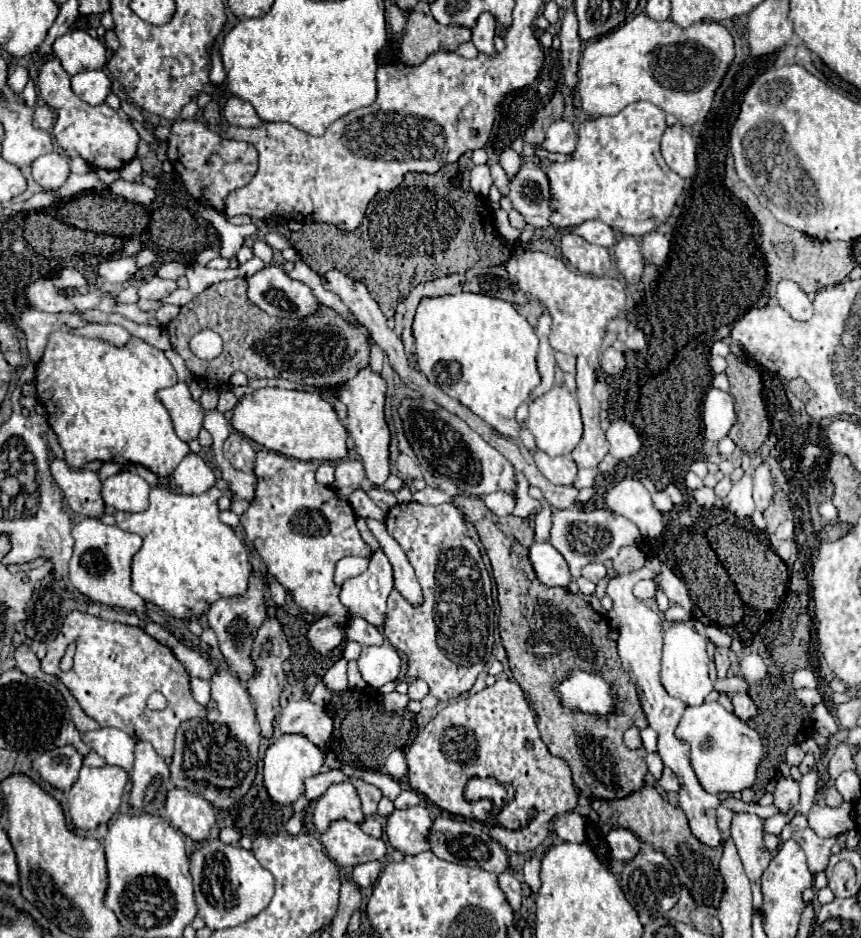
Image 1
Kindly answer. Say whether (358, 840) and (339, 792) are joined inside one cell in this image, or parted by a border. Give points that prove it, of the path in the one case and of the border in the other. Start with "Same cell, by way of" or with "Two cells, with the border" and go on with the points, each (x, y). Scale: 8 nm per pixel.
Two cells, with the border (319, 835), (328, 829), (332, 821), (346, 820), (360, 824)

